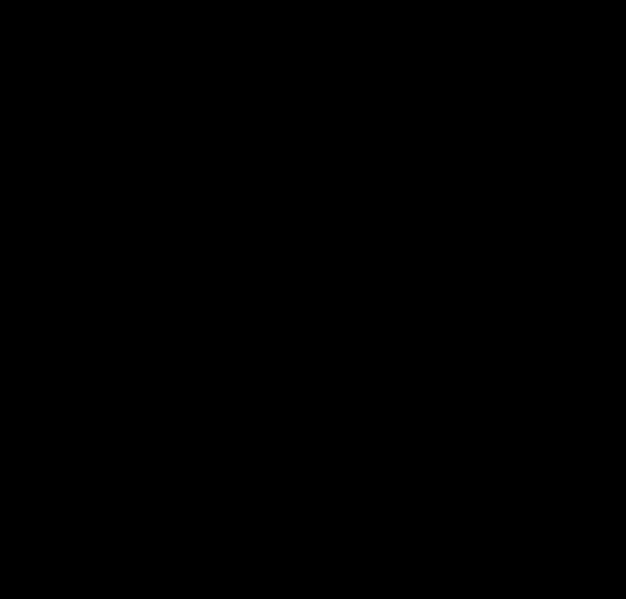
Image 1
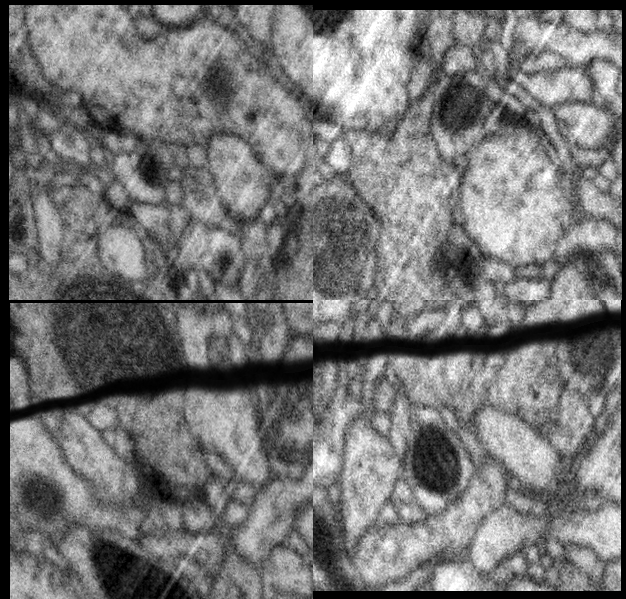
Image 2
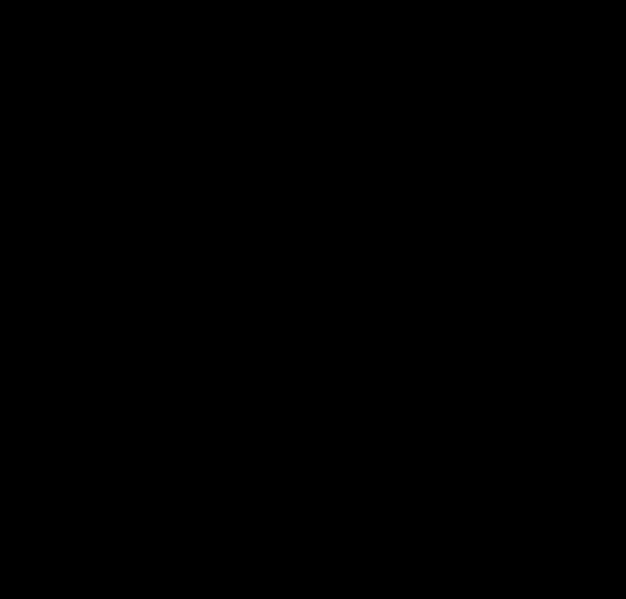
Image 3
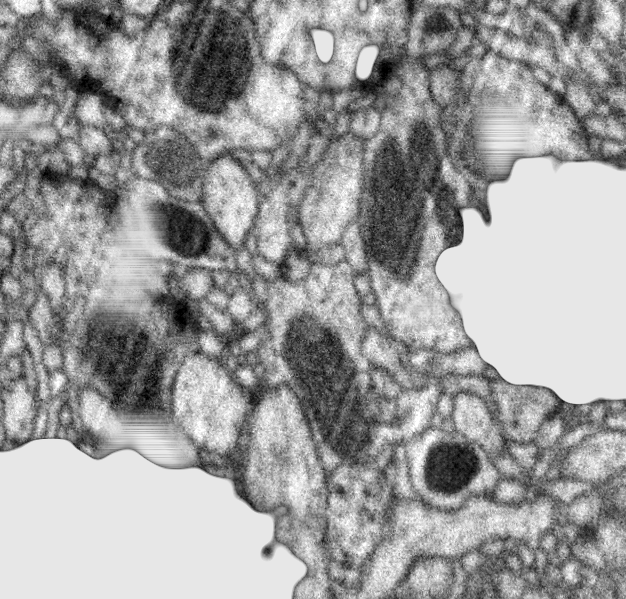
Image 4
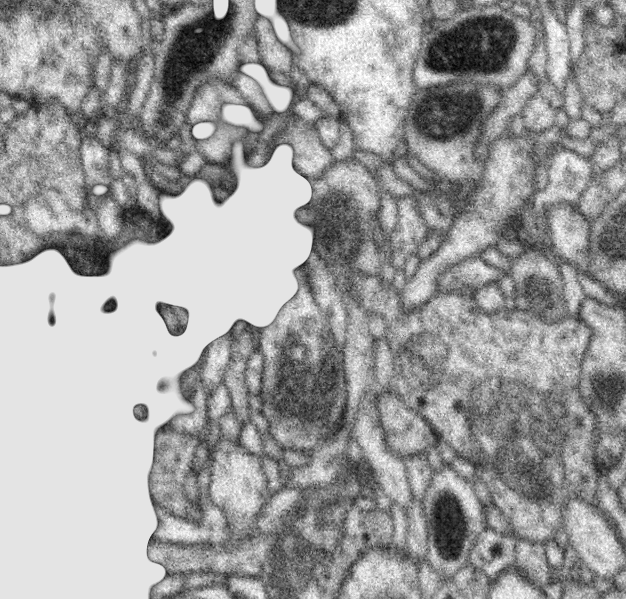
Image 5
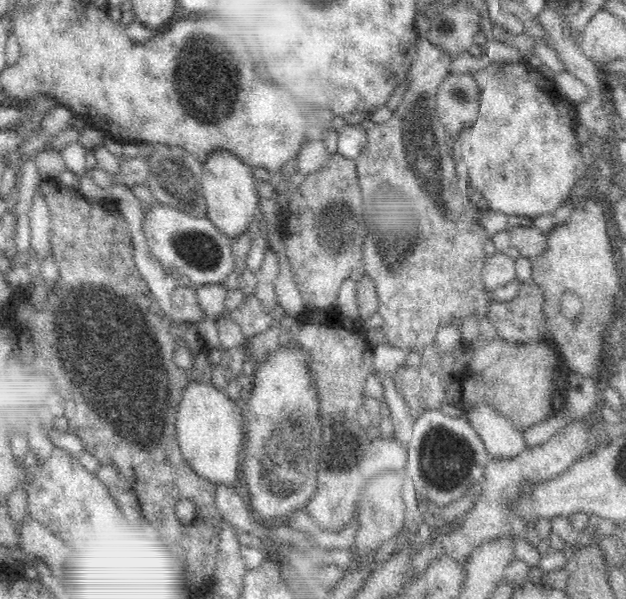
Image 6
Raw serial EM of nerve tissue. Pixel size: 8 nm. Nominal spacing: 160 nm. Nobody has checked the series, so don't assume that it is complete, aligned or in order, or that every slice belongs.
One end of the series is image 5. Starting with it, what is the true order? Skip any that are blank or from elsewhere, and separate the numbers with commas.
5, 2, 6, 4

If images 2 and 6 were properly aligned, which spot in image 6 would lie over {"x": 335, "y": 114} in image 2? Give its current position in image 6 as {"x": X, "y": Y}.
{"x": 337, "y": 108}

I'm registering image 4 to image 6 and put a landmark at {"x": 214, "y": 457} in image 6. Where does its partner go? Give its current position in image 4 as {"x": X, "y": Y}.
{"x": 215, "y": 442}

